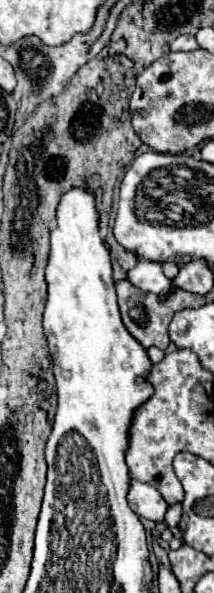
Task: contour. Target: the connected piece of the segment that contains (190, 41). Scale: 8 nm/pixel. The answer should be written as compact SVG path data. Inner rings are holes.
M180 35L172 45L170 45L172 51L194 51L198 49L198 43L196 43L196 37L194 35Z

